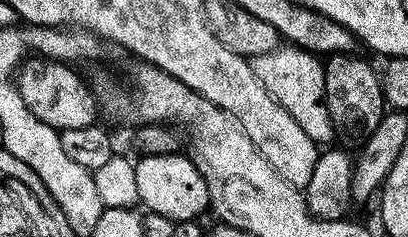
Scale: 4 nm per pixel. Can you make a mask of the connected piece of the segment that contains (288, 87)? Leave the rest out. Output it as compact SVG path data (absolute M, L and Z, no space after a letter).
M279 47L253 58L252 64L256 79L260 79L268 95L272 95L272 99L276 99L276 103L280 103L280 107L284 107L284 111L288 111L288 115L304 127L304 135L308 135L308 139L322 147L329 146L335 140L332 119L325 103L323 62L315 54L297 47Z

